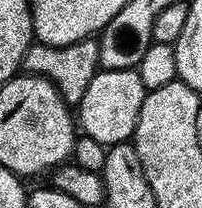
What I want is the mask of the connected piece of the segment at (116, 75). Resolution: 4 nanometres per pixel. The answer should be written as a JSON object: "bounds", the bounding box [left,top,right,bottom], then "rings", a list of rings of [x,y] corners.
{"bounds":[79,69,145,148],"rings":[[[101,69],[94,76],[94,80],[90,80],[90,88],[86,88],[86,96],[82,96],[80,101],[79,129],[87,137],[98,140],[98,144],[102,144],[105,148],[129,141],[136,133],[138,112],[142,112],[142,100],[145,93],[139,69]]]}

